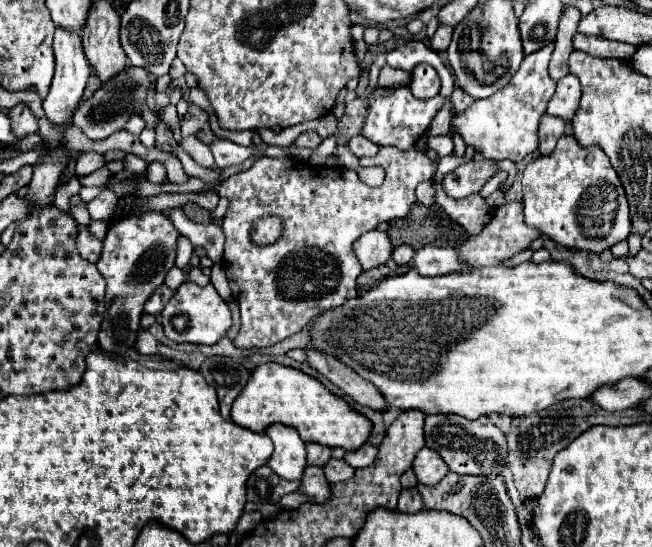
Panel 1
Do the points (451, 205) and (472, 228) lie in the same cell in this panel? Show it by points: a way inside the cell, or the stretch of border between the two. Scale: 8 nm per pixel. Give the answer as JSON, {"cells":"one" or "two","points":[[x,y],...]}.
{"cells":"one","points":[[473,218]]}

